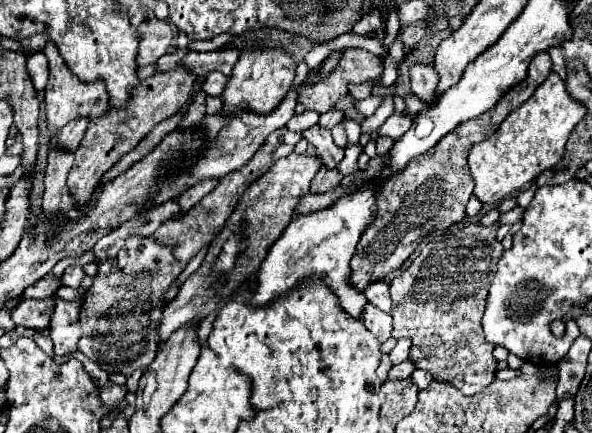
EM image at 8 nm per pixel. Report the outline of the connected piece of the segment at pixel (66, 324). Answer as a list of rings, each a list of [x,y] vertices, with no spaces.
[[[55,299],[55,309],[51,315],[51,331],[55,357],[67,357],[79,351],[77,341],[81,339],[79,327],[79,305]]]

